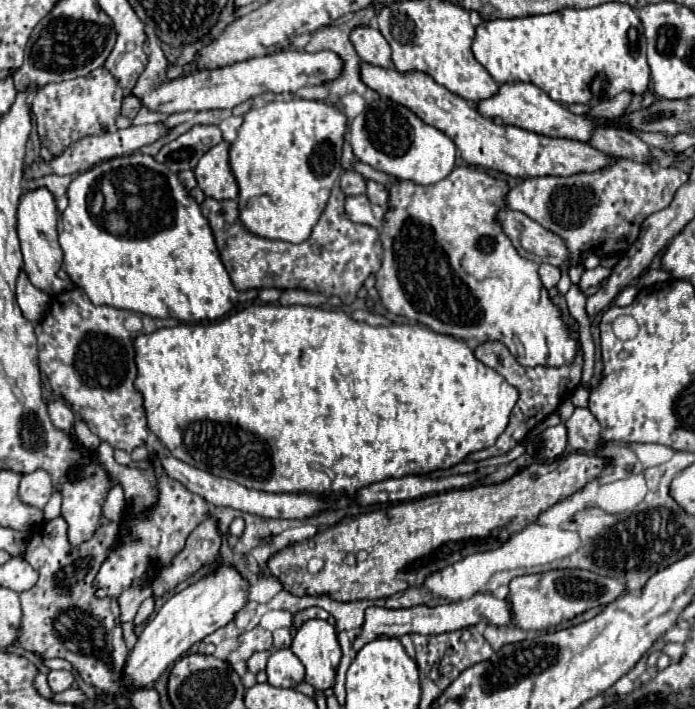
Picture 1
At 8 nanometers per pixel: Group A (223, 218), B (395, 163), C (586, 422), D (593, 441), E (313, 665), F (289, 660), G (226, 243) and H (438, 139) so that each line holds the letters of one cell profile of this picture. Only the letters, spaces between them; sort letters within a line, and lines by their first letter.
A G
B H
C D
E
F

